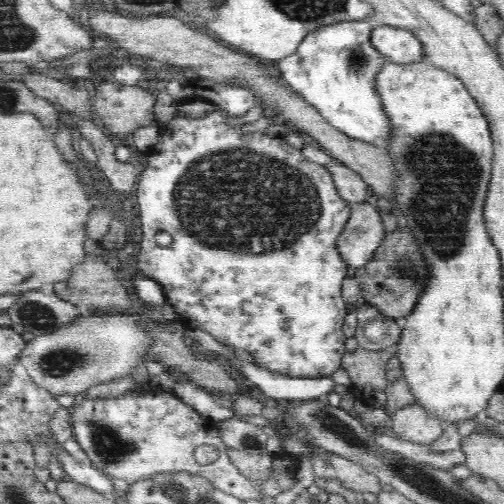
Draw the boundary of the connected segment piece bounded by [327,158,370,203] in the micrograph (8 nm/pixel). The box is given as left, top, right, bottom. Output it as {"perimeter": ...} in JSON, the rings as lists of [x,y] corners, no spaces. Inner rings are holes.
{"perimeter":[[[332,158],[327,169],[332,175],[337,192],[346,202],[362,203],[370,195],[366,182],[352,167]]]}

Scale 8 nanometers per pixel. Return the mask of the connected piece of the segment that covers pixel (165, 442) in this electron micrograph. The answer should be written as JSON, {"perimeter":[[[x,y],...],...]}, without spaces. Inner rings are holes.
{"perimeter":[[[150,384],[142,385],[140,392],[124,392],[122,395],[109,398],[85,399],[78,406],[71,408],[70,424],[73,429],[73,438],[78,441],[91,464],[100,472],[126,484],[134,485],[144,478],[152,478],[158,473],[190,473],[204,477],[218,490],[231,494],[240,500],[253,498],[261,500],[265,495],[261,491],[262,481],[246,478],[231,464],[231,454],[226,443],[218,434],[218,422],[210,417],[199,414],[180,398],[165,392],[162,388],[153,388]],[[201,444],[214,446],[220,451],[220,456],[212,464],[198,464],[194,452]]]}

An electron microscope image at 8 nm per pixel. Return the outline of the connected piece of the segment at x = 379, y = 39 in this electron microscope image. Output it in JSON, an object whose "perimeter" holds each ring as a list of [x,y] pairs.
{"perimeter":[[[388,25],[374,26],[371,45],[390,63],[410,64],[425,61],[423,44],[411,30]]]}

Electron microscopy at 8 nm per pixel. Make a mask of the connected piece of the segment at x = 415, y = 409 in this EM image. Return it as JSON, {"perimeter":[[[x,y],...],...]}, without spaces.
{"perimeter":[[[416,403],[398,410],[391,418],[392,436],[420,444],[430,445],[443,435],[446,427]]]}

